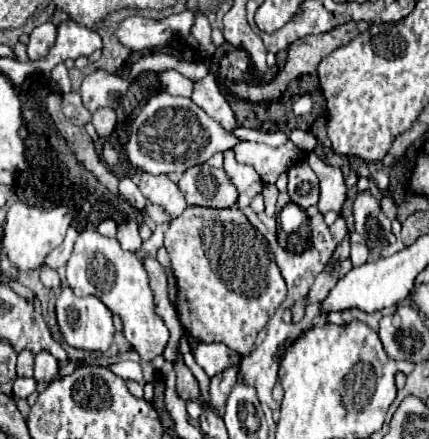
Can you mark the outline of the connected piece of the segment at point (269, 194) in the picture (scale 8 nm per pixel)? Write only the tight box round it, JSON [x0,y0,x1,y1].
[262,186,278,216]

